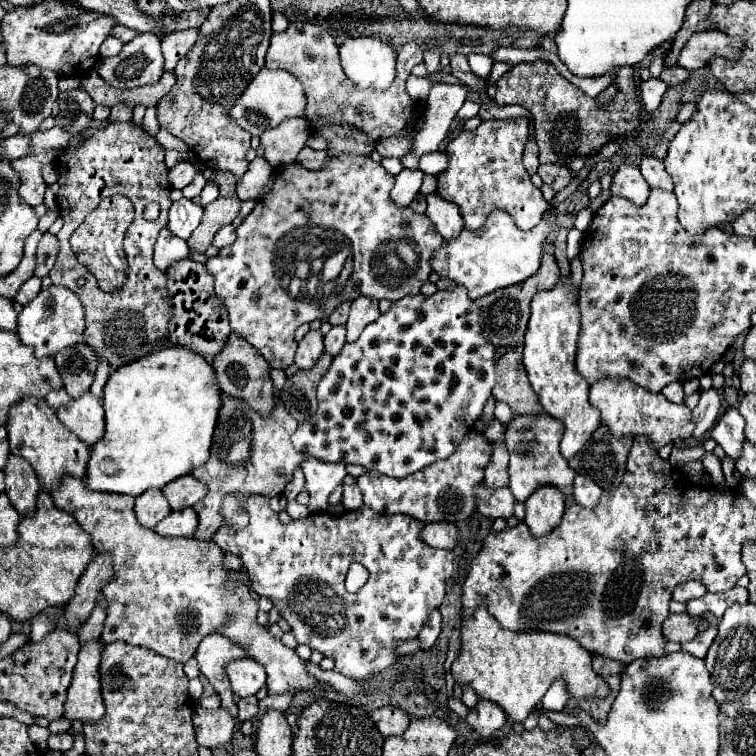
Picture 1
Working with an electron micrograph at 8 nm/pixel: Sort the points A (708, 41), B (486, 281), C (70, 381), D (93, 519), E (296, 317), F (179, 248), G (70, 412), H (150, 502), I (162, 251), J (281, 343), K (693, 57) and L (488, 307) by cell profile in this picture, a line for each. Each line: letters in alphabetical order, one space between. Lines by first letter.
A K
B
C
D
E J
F I
G
H
L

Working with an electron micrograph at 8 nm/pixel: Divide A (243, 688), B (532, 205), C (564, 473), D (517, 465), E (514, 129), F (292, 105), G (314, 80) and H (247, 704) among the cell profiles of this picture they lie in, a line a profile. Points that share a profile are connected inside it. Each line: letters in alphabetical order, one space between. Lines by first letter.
A
B E
C D
F
G
H

